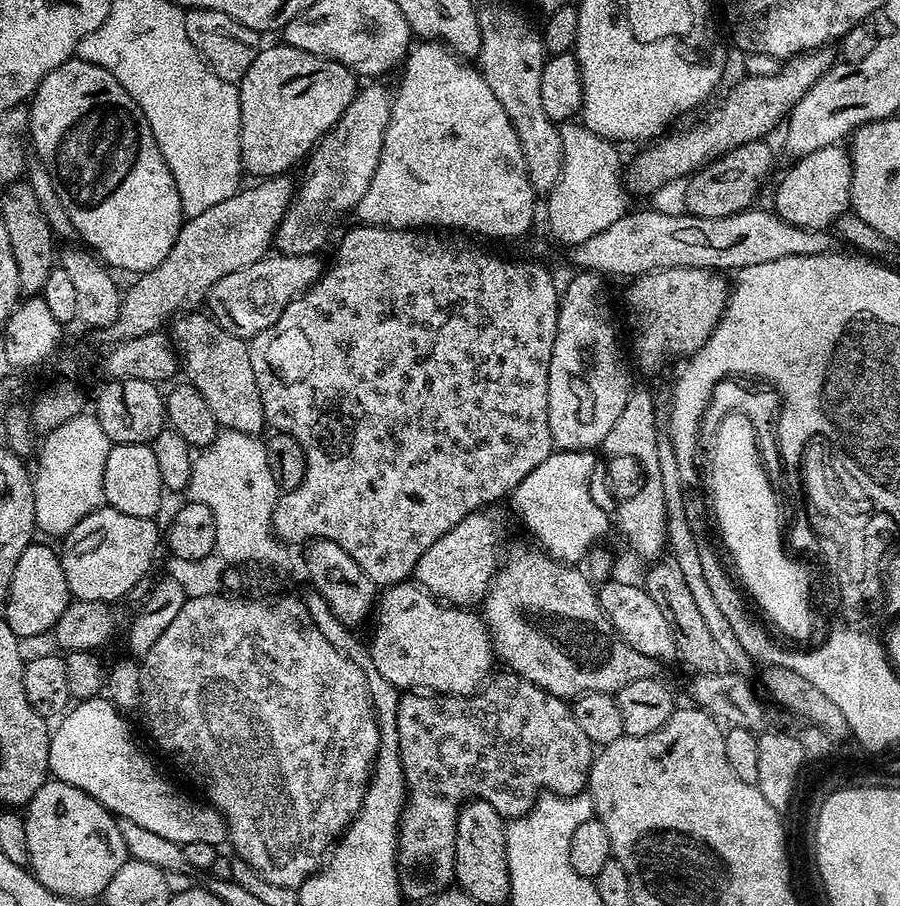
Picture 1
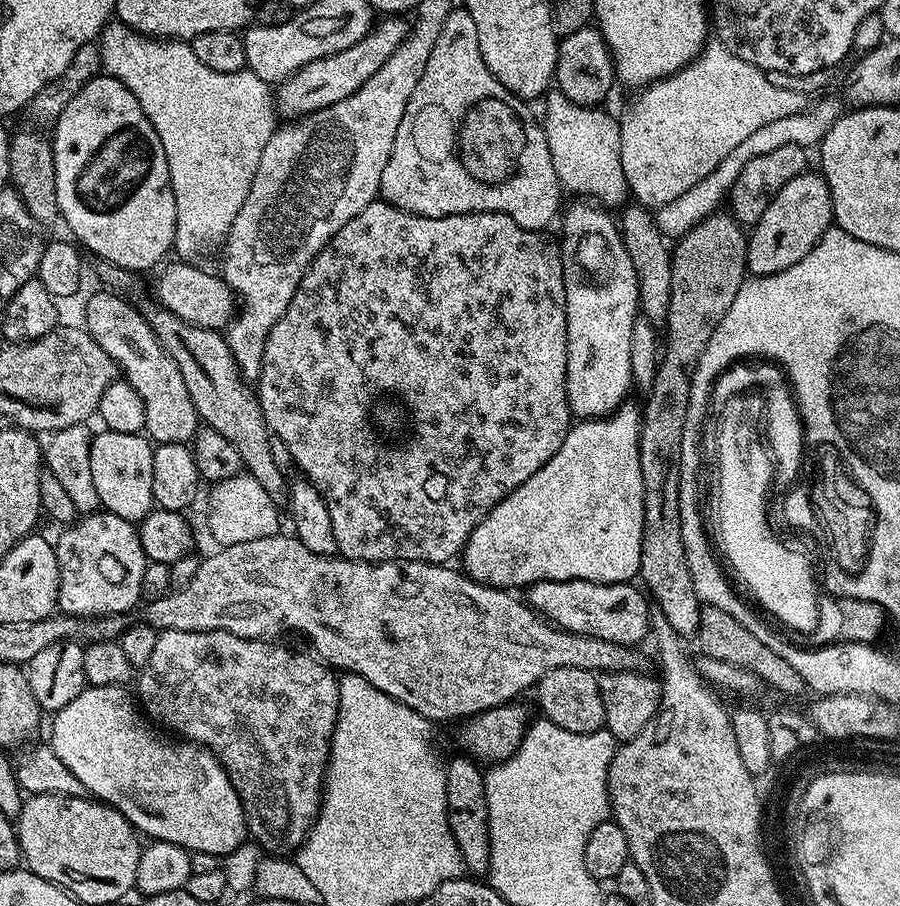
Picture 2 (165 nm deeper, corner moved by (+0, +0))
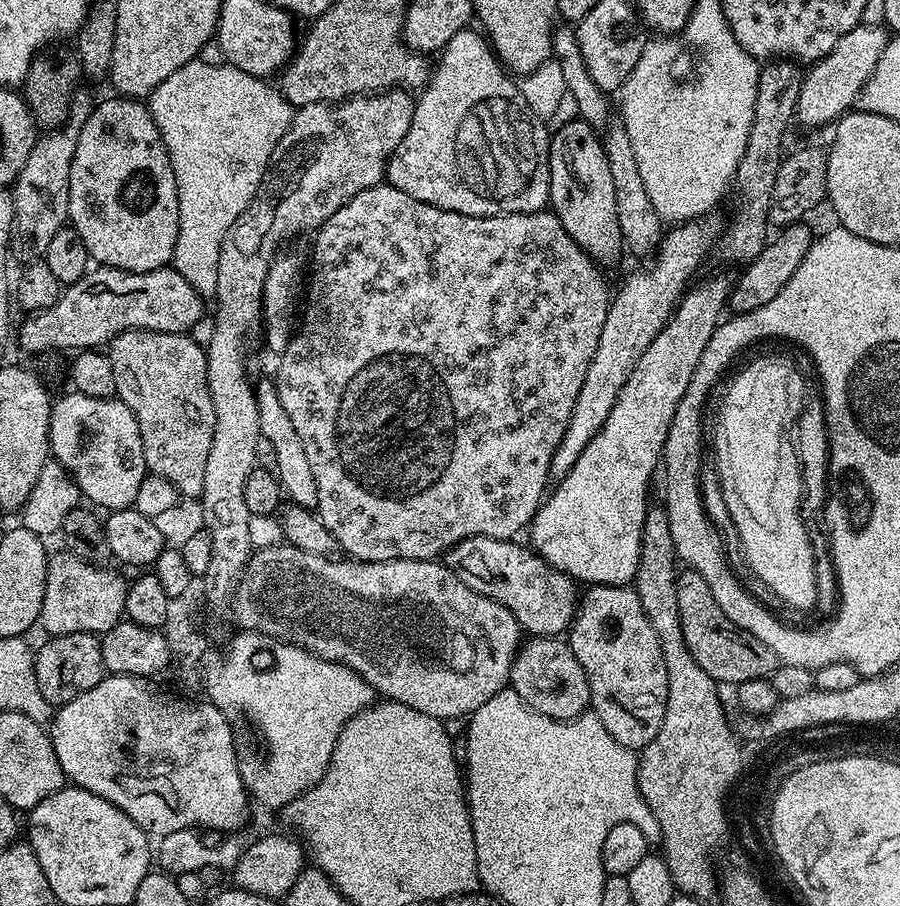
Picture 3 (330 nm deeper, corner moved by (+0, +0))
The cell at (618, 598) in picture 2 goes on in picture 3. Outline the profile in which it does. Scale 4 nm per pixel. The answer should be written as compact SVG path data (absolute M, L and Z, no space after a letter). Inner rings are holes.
M471 536L448 549L446 563L455 576L470 586L470 590L506 606L525 633L555 637L567 633L578 607L577 581L565 572L551 568L531 547L524 545L523 548L516 543L520 542Z

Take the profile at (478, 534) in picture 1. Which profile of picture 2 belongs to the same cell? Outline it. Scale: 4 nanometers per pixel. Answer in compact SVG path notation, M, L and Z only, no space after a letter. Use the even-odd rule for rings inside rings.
M625 402L615 412L603 418L584 418L573 423L572 427L568 429L558 454L554 454L554 458L550 458L550 462L546 462L546 466L542 466L542 470L538 470L538 474L534 474L526 482L522 482L522 486L518 486L518 490L514 490L501 504L494 506L494 510L490 510L487 518L470 534L462 553L462 561L464 560L462 568L466 575L471 580L478 581L479 584L488 584L492 588L505 590L517 590L516 588L520 587L523 589L525 586L531 586L543 580L589 580L595 584L627 584L635 581L640 571L642 522L644 521L644 483L642 482L642 462L640 461L641 419L641 409L639 407L636 409L632 402Z

